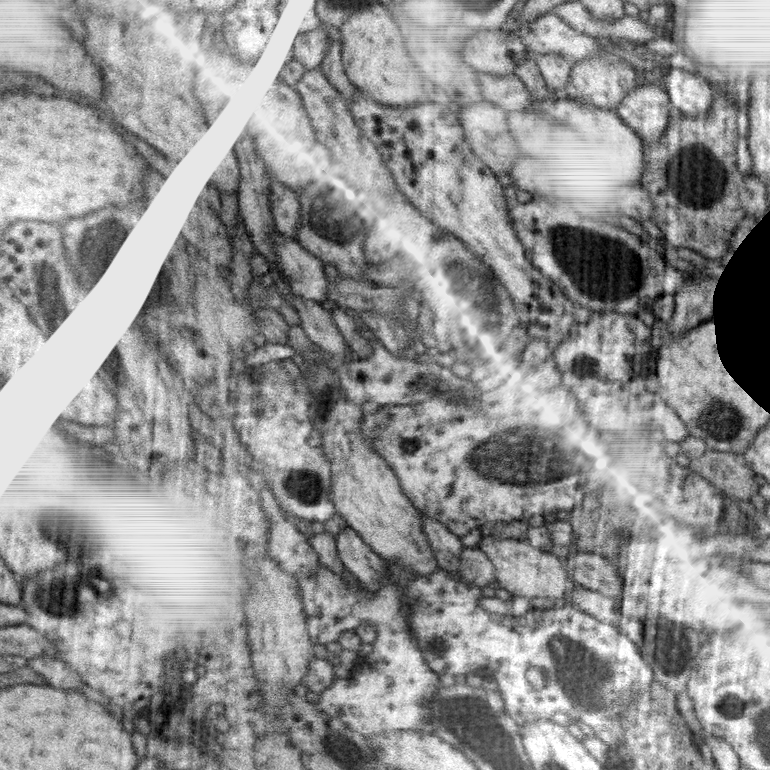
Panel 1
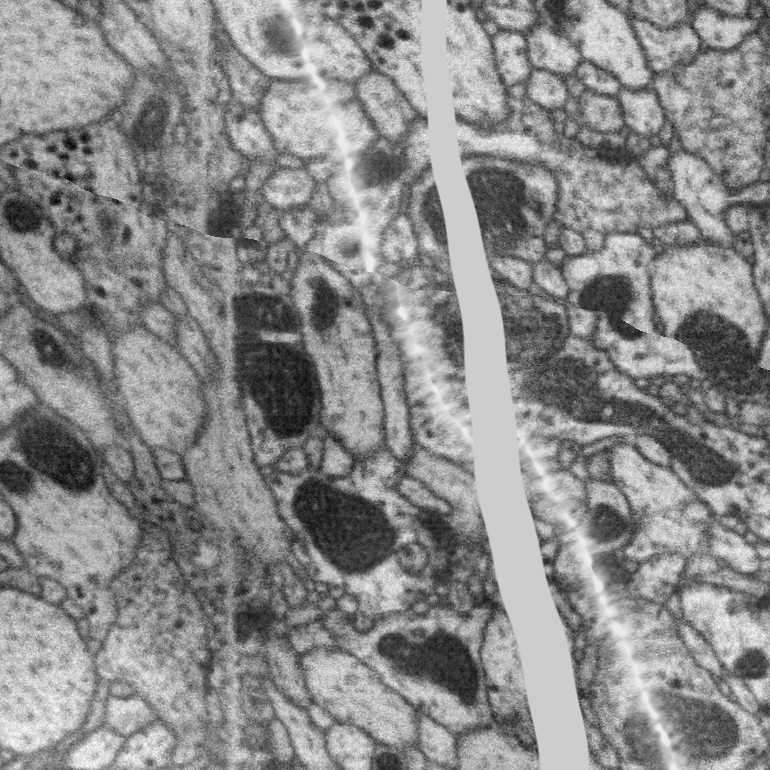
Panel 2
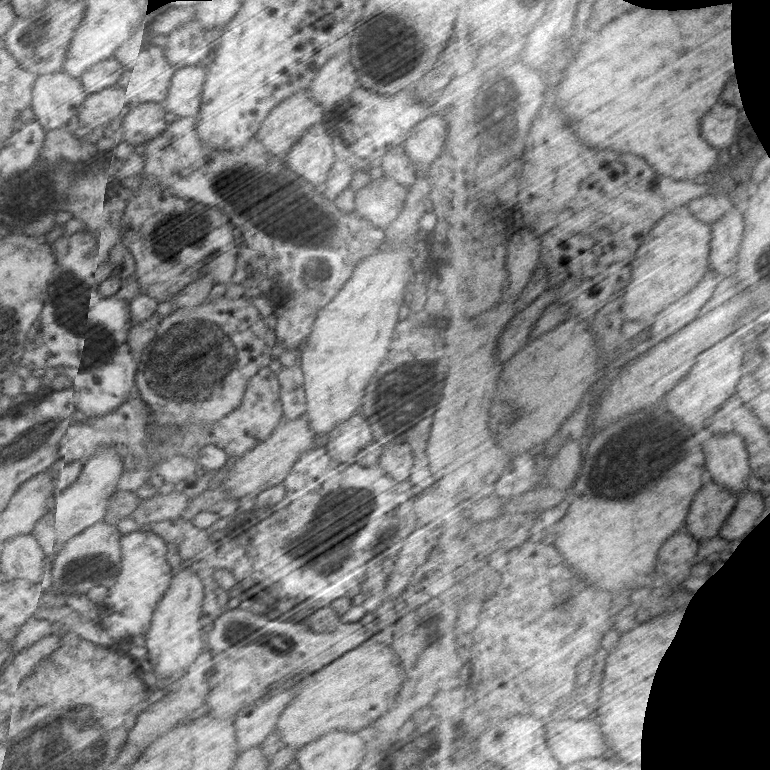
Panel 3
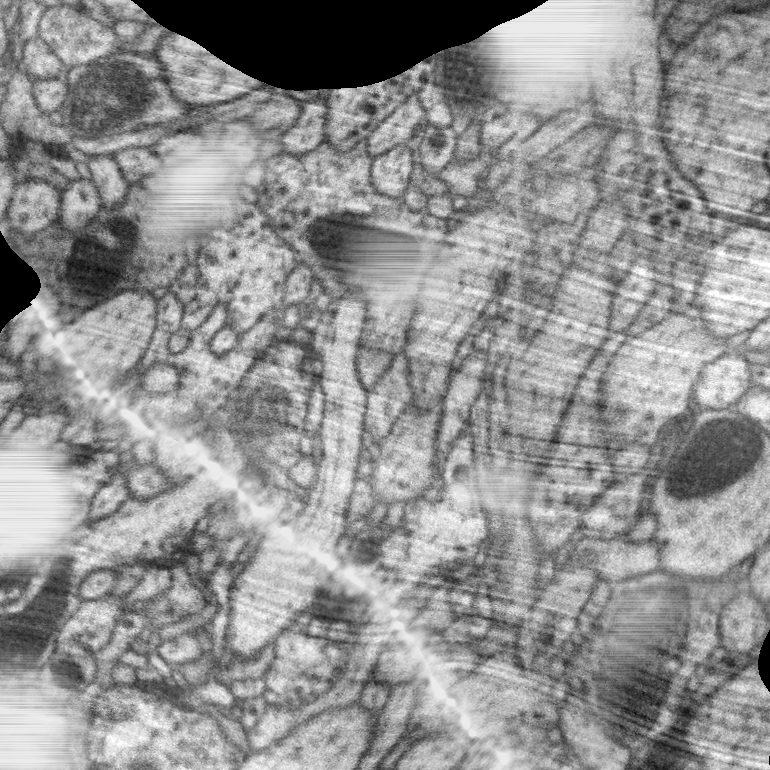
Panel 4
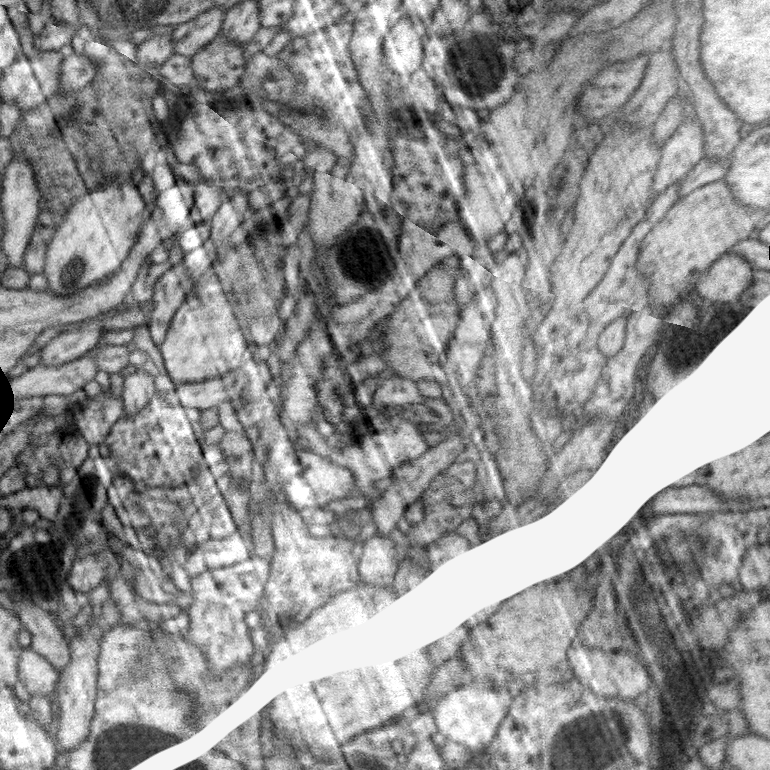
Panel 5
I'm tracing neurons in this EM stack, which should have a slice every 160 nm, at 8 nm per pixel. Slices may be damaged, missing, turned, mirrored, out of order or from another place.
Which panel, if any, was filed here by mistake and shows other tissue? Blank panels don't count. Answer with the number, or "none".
none

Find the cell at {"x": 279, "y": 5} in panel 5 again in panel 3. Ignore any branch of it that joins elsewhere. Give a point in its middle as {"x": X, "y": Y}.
{"x": 145, "y": 80}

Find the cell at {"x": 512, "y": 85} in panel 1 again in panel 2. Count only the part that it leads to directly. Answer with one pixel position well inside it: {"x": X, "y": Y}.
{"x": 522, "y": 16}

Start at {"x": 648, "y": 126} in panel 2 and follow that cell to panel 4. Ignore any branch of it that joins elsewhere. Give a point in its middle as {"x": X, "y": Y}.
{"x": 138, "y": 161}

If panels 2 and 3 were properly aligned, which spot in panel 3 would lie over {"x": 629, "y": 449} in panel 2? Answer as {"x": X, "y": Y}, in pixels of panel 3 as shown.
{"x": 82, "y": 482}

